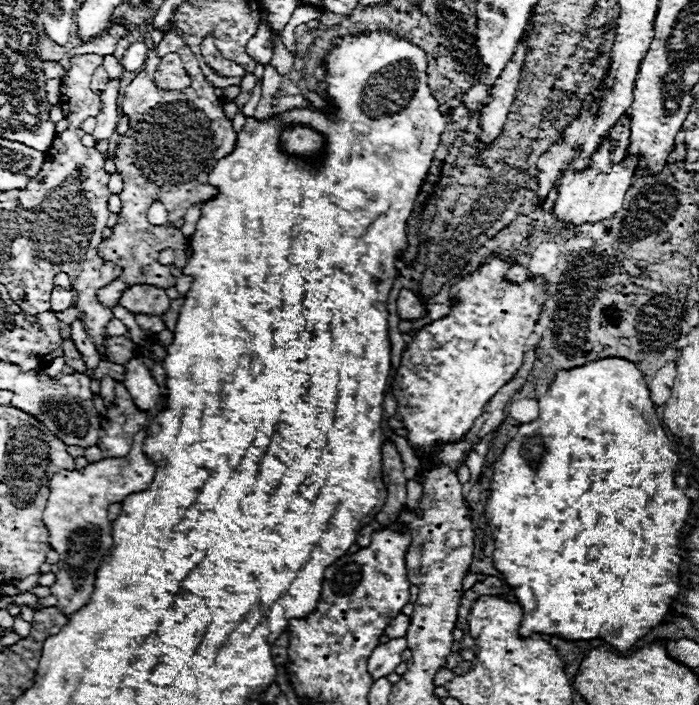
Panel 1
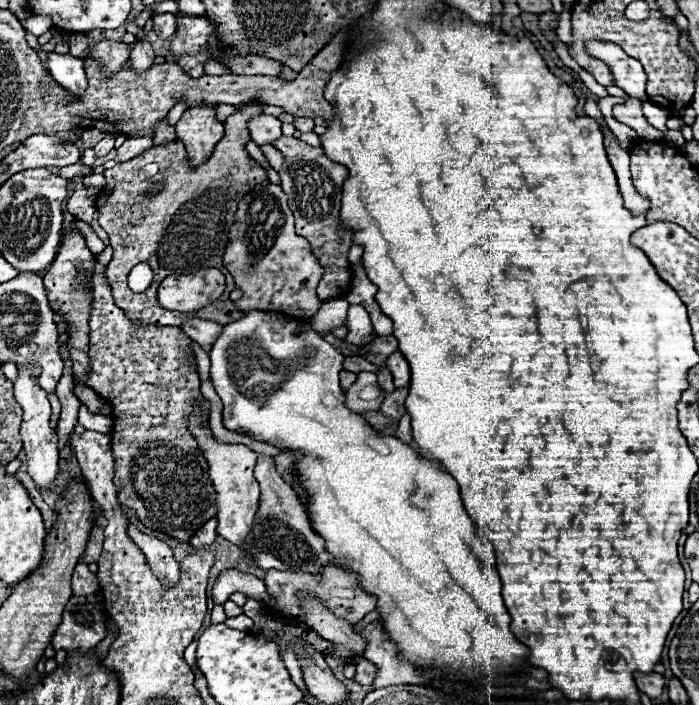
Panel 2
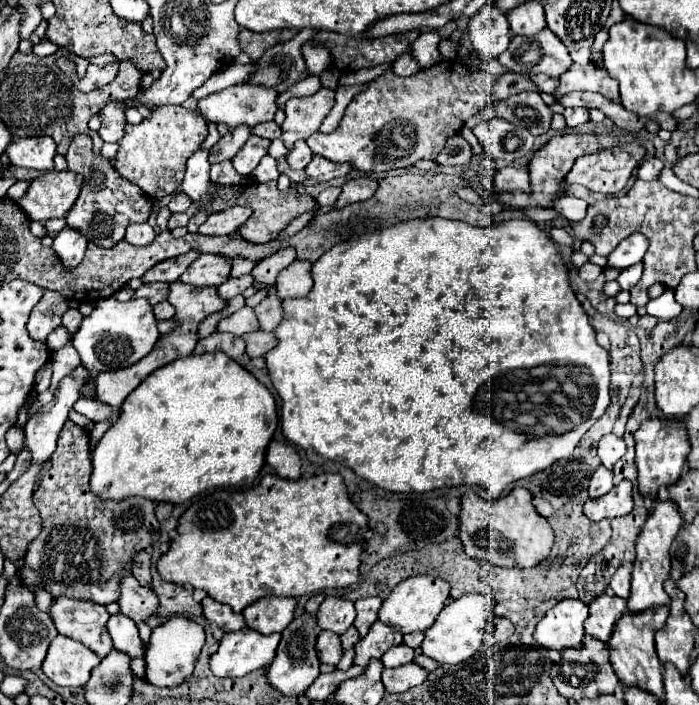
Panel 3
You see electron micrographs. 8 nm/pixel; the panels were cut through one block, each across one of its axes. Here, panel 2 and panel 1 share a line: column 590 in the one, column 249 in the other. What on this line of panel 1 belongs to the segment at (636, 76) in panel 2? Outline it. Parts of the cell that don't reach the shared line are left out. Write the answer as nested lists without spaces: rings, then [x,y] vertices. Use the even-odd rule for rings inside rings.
[[[260,14],[260,26],[258,32],[254,34],[254,38],[248,42],[246,52],[258,62],[258,64],[270,64],[272,60],[272,48],[270,48],[270,32],[266,26],[266,14]]]

